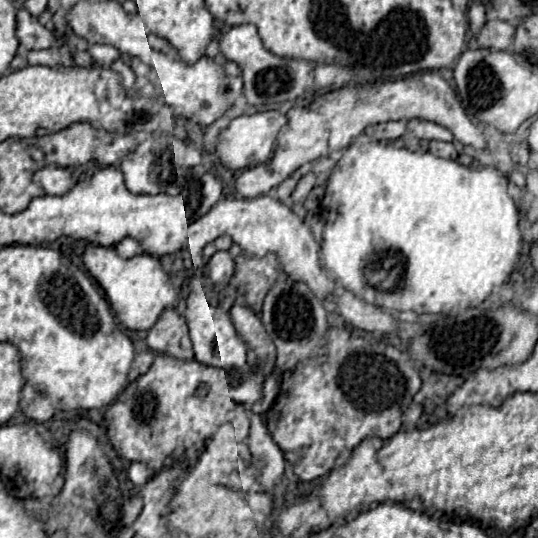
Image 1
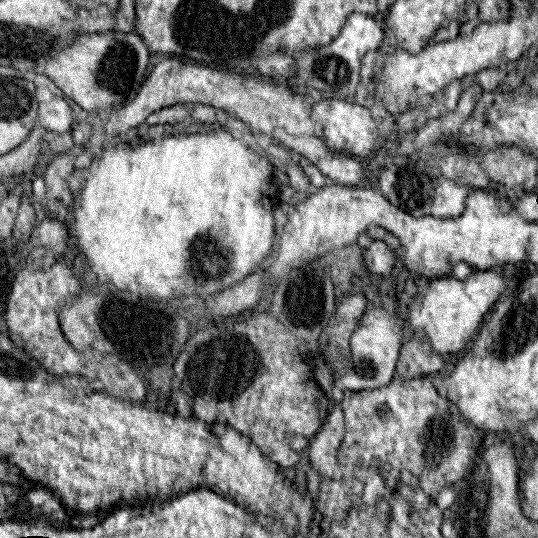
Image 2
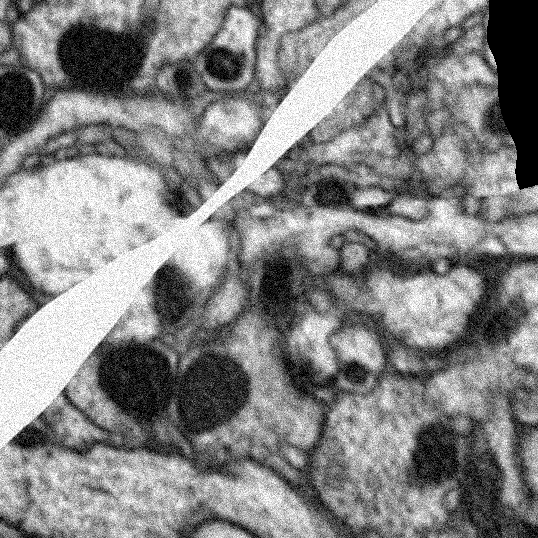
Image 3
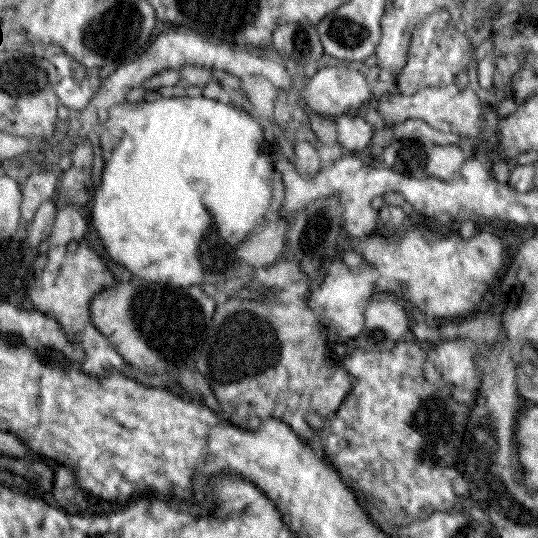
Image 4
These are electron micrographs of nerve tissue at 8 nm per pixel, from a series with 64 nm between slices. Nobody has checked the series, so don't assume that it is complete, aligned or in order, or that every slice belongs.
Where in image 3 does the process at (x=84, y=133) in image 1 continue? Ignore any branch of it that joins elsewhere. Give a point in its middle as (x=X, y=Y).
(x=373, y=144)

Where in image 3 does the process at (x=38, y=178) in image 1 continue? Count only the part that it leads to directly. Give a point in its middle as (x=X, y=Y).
(x=495, y=208)

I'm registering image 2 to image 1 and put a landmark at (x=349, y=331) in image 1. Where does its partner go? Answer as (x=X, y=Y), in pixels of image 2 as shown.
(x=246, y=317)

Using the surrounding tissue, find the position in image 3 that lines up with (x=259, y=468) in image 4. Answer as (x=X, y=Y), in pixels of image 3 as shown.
(x=248, y=513)

